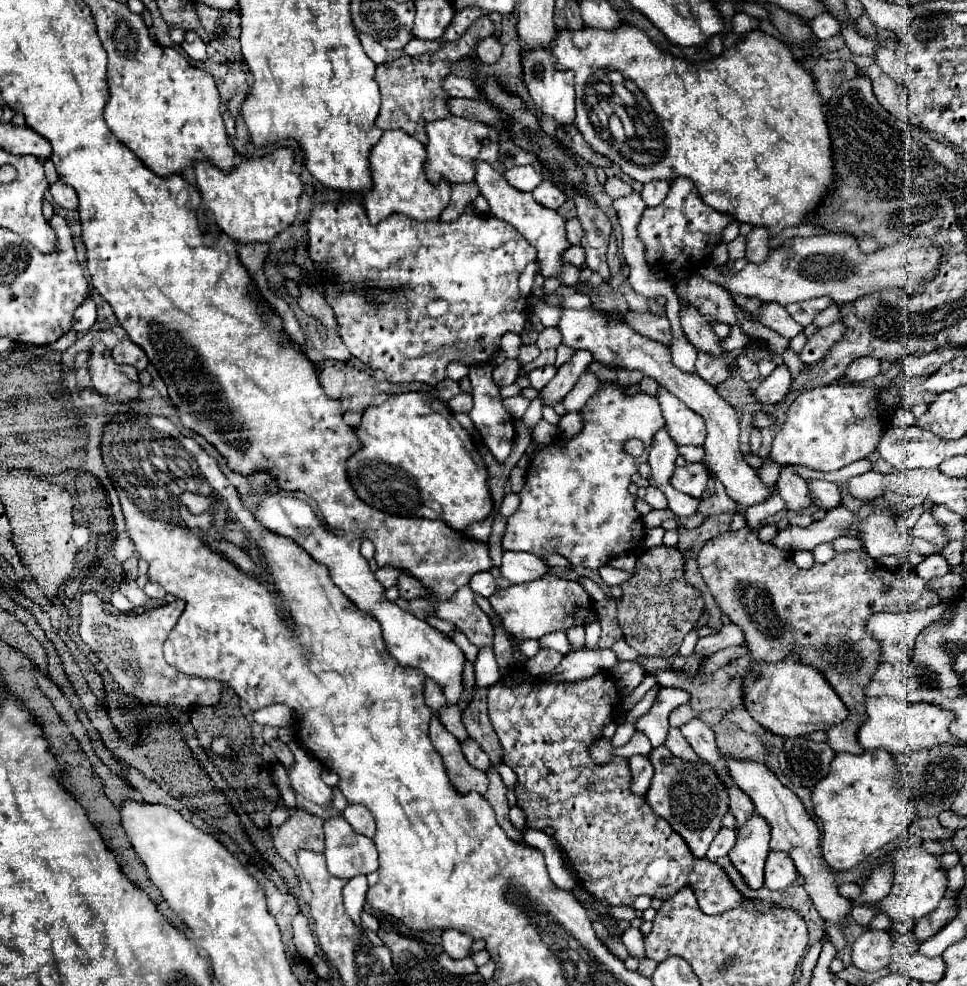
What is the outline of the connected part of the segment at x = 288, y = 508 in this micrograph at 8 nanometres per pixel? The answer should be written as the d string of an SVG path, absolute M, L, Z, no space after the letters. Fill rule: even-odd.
M261 494L257 496L257 520L269 528L275 534L287 536L293 542L297 542L311 558L325 564L331 580L343 590L347 598L355 602L355 606L363 612L371 612L377 622L383 628L383 640L393 658L401 662L401 666L419 668L431 678L445 694L447 704L457 704L463 692L463 668L465 668L465 656L461 648L445 638L439 630L431 628L427 622L415 618L407 610L401 610L397 604L389 602L383 594L383 586L375 580L375 576L369 570L367 560L359 554L359 540L357 538L343 538L327 532L321 522L317 520L311 506L303 500L297 500L293 496L281 496L281 494Z

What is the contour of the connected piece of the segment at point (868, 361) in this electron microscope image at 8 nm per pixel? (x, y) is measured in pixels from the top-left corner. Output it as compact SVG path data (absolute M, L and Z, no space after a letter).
M865 356L865 358L857 358L849 364L849 368L845 370L845 374L841 376L841 380L845 382L863 382L863 380L869 380L869 378L875 378L879 372L881 372L881 362L877 358L871 358L871 356Z

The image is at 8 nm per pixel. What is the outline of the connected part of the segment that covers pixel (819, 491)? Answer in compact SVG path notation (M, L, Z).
M811 480L809 482L809 490L811 490L812 502L817 506L825 506L827 510L837 508L843 504L843 496L841 496L841 488L835 482L827 482L827 480Z

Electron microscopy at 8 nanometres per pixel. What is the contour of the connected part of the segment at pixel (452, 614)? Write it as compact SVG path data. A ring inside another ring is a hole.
M463 586L455 596L437 606L437 616L453 620L455 626L465 634L477 648L493 644L493 626L489 616L477 606L475 594L469 586Z

